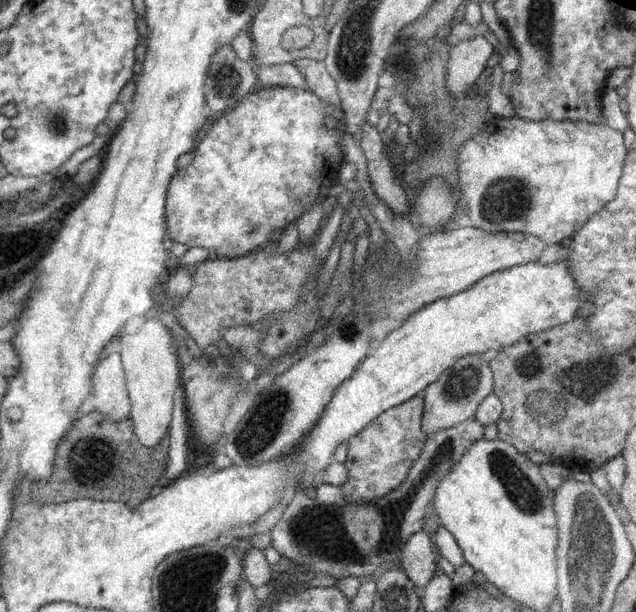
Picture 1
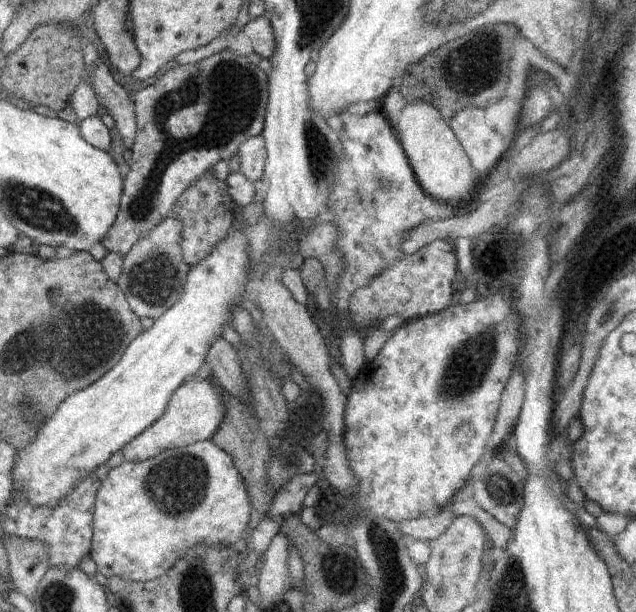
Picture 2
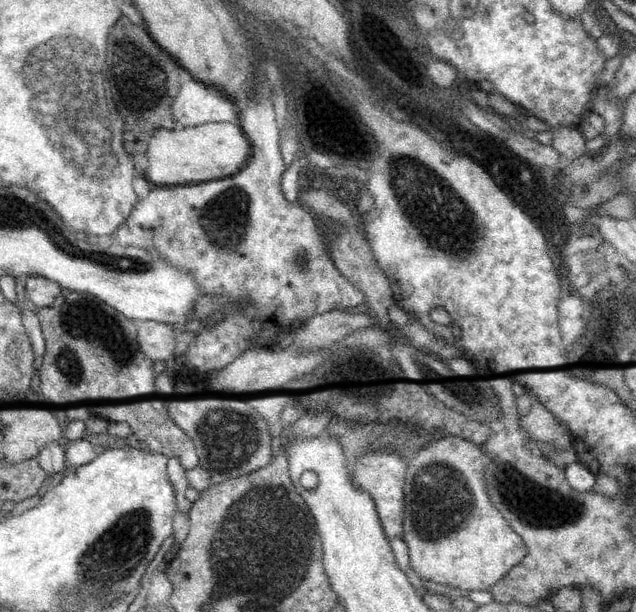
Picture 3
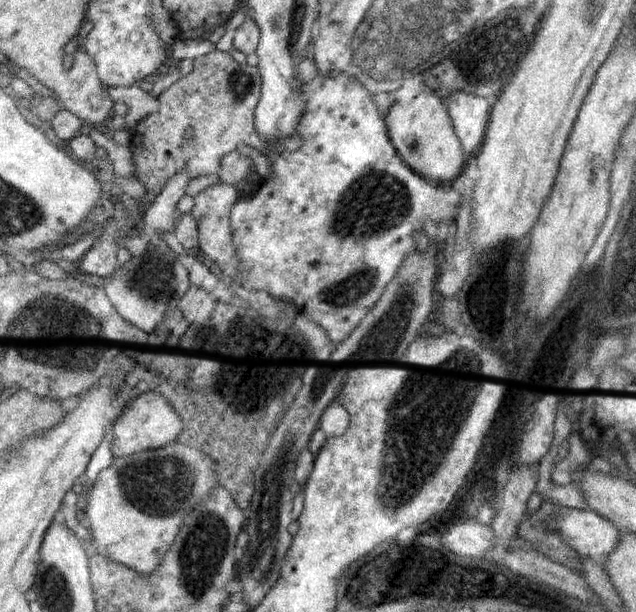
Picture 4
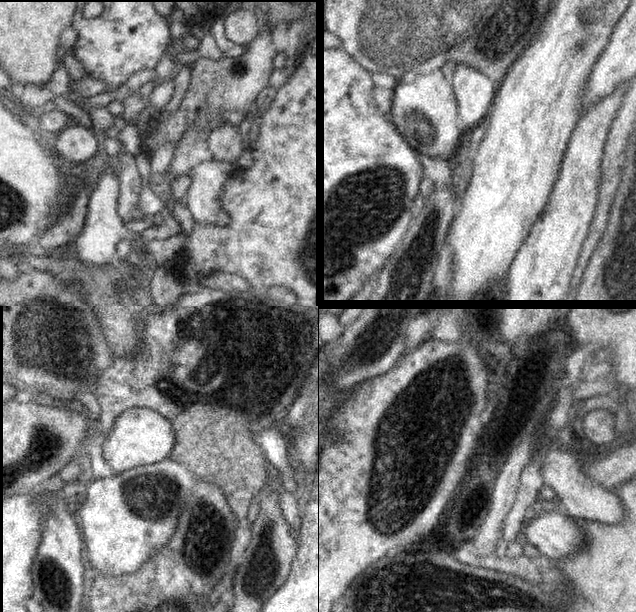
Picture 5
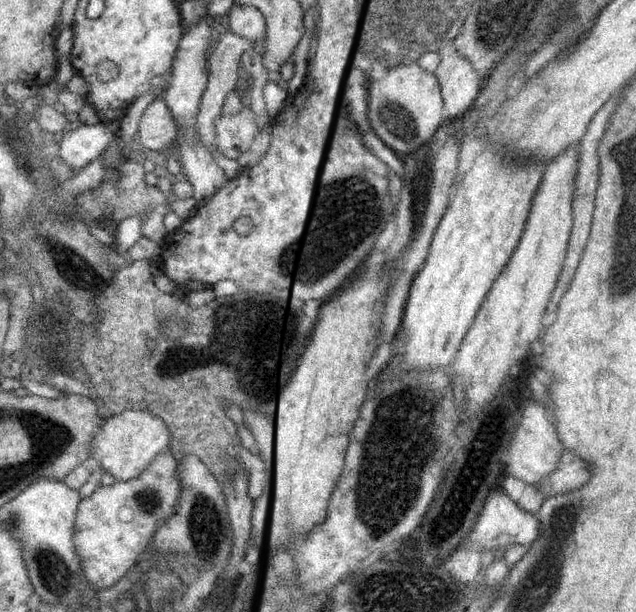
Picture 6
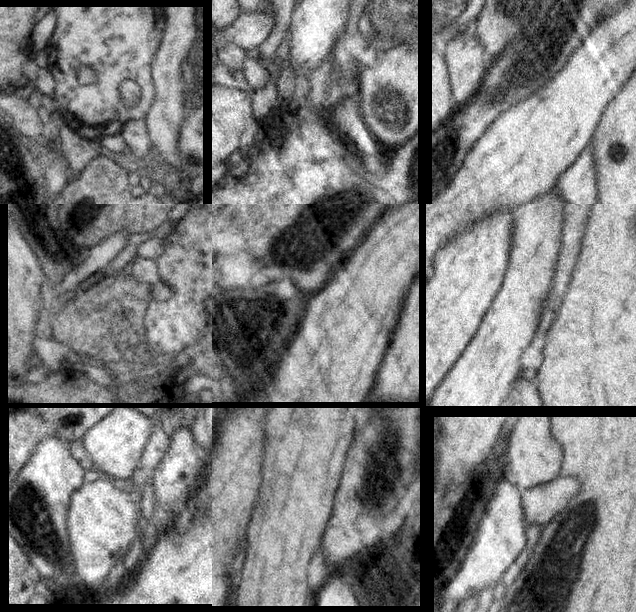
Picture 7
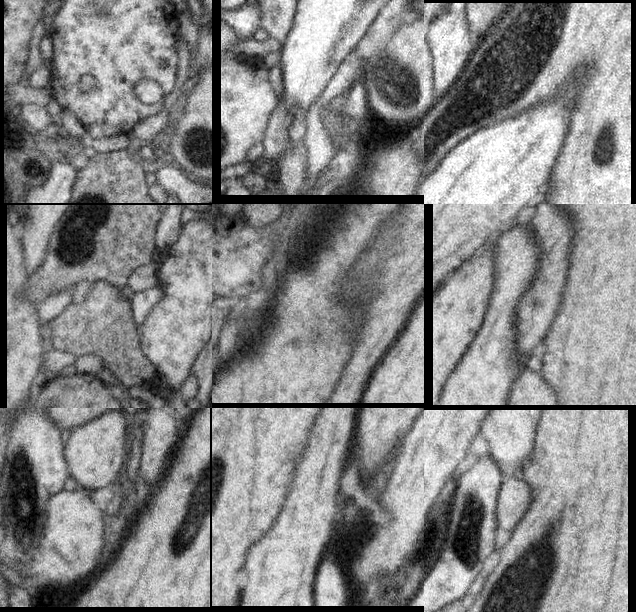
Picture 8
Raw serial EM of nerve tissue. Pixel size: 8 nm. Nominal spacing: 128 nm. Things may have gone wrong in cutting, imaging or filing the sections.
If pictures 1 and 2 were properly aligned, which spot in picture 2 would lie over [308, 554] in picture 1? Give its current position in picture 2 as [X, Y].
[231, 74]

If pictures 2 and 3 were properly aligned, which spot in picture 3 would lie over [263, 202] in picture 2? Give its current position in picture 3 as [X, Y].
[202, 337]

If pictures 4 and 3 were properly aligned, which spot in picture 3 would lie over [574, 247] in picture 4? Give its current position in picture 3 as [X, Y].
[340, 47]

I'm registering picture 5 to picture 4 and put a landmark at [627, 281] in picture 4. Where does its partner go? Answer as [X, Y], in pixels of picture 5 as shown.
[633, 266]

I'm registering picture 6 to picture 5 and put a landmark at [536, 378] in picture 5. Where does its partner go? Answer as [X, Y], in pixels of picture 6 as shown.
[530, 374]

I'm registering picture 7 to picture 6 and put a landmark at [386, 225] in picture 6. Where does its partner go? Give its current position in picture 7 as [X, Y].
[390, 220]

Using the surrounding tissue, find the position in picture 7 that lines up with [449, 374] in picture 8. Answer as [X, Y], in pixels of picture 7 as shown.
[443, 375]

